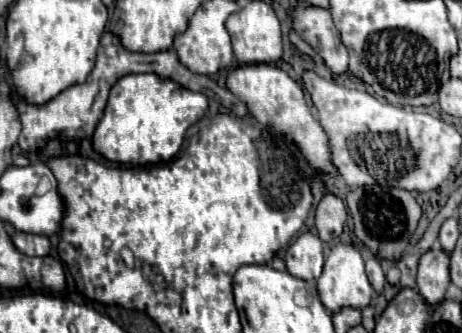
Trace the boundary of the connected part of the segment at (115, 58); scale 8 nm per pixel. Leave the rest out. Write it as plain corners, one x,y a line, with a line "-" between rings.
104,32
102,40
100,40
96,64
94,64
92,72
88,74
86,82
74,84
74,86
62,90
58,96
54,96
52,100
48,100
46,104
40,104
40,106
30,104
26,100
18,100
16,108
20,112
20,122
22,122
22,134
18,138
18,146
24,152
38,152
54,138
92,138
92,132
94,132
98,120
102,118
102,112
104,112
104,106
106,106
108,88
112,88
118,78
132,74
132,72
152,72
152,74
158,74
160,78
170,78
170,80
182,84
188,90
202,92
208,98
220,102
236,118
246,118
250,114
248,106
244,102
240,102
228,88
220,88
208,76
194,74
186,66
182,66
174,50
162,50
162,52
154,52
154,54
130,52
120,44
120,38
116,34

